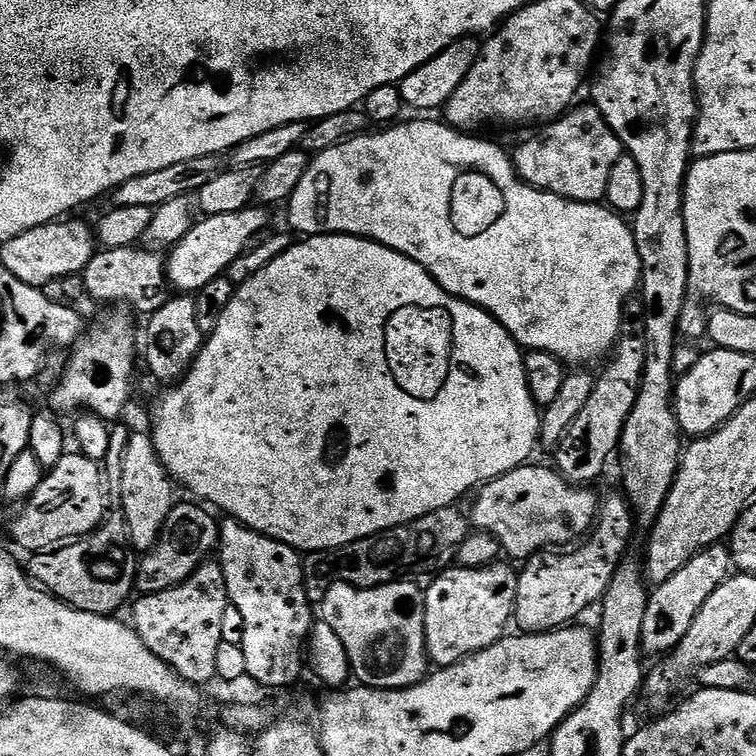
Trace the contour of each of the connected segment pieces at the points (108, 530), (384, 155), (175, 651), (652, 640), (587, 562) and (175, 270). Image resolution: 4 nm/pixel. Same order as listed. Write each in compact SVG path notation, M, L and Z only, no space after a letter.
M120 514L109 515L104 523L91 532L90 535L77 538L55 550L37 552L27 557L26 571L35 583L39 584L45 592L57 596L64 604L77 608L90 614L99 616L110 616L119 613L119 608L124 603L129 603L128 595L133 595L136 587L136 565L138 563L137 553L132 546L132 539L128 537L128 528L124 524L124 517Z
M436 118L416 119L420 120L412 120L409 124L396 122L383 130L376 130L376 133L373 131L371 134L356 136L311 157L306 178L298 182L298 190L294 190L291 200L286 204L288 220L293 228L291 231L304 232L300 234L305 237L329 234L360 236L364 240L373 240L375 244L400 252L406 258L421 264L451 296L477 304L479 308L490 313L499 324L506 326L506 330L516 339L521 349L549 352L568 366L588 366L591 360L596 360L599 356L607 357L618 343L616 327L624 316L624 303L627 302L628 295L631 292L633 295L640 287L638 246L634 242L629 221L603 203L583 204L532 188L516 173L511 155L507 151L504 153L498 145L491 144L488 140L479 140L476 137L479 135L465 134L439 119L432 120Z
M218 562L203 564L186 582L174 586L170 590L162 590L158 594L149 596L141 595L140 601L136 605L133 603L132 617L130 623L136 629L138 638L146 642L146 647L150 649L150 654L154 654L170 666L186 682L197 686L213 683L216 680L216 667L214 657L218 654L218 646L222 642L222 618L228 609L228 591L226 590L226 578L224 568Z
M713 546L690 558L690 562L666 578L666 582L655 585L648 597L646 619L642 621L642 651L645 657L667 657L678 642L686 638L686 630L690 630L690 622L694 622L702 610L706 598L710 598L710 594L714 594L714 590L718 590L718 586L726 582L733 572L731 551L724 546Z
M623 495L612 496L605 504L603 501L599 505L598 519L582 546L573 547L571 550L537 552L536 555L523 561L518 572L518 598L514 613L515 627L520 627L517 629L524 634L551 632L557 628L571 625L575 621L572 619L582 615L591 604L593 606L599 605L603 601L618 566L624 561L624 557L629 551L628 543L632 540L632 532L634 533L634 513L631 504Z
M249 206L234 210L234 214L214 214L197 219L190 234L186 234L186 238L182 238L167 257L169 285L173 289L176 287L177 293L195 294L206 286L206 282L214 282L225 275L229 266L251 245L254 234L269 227L268 212L264 206Z

